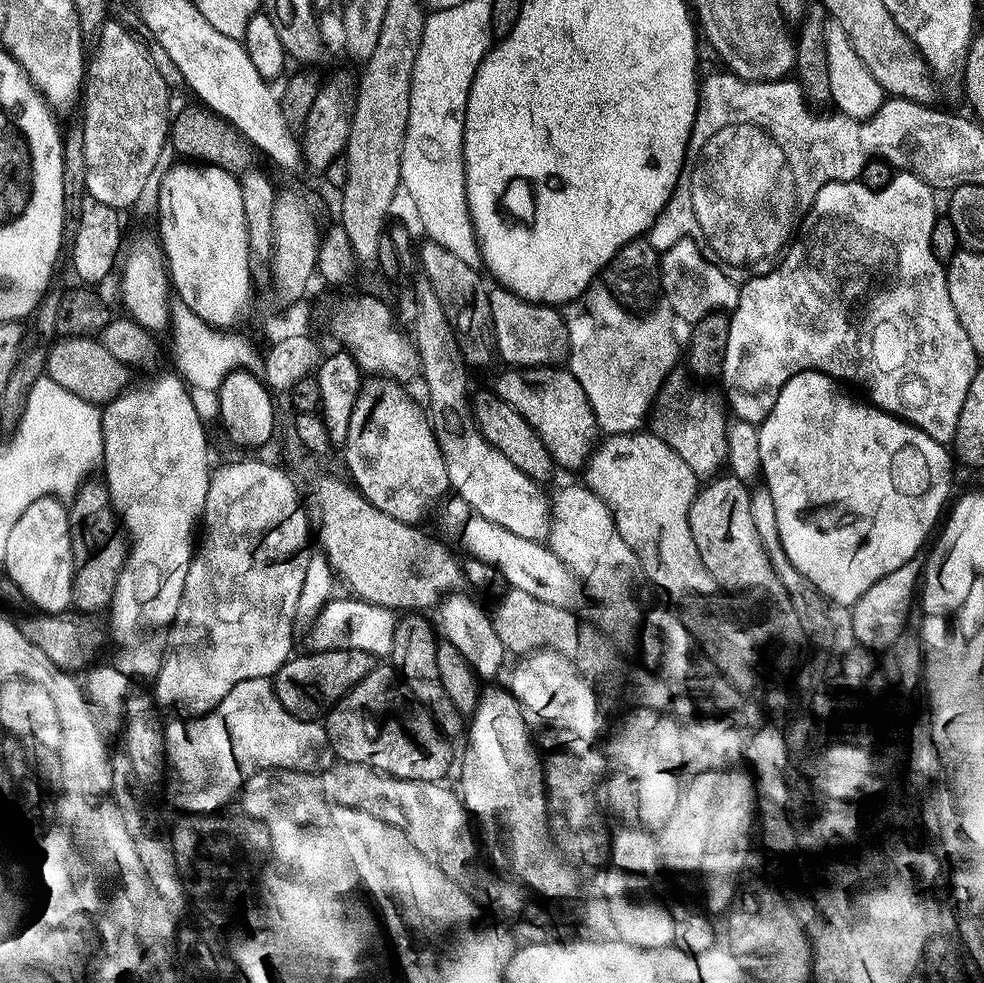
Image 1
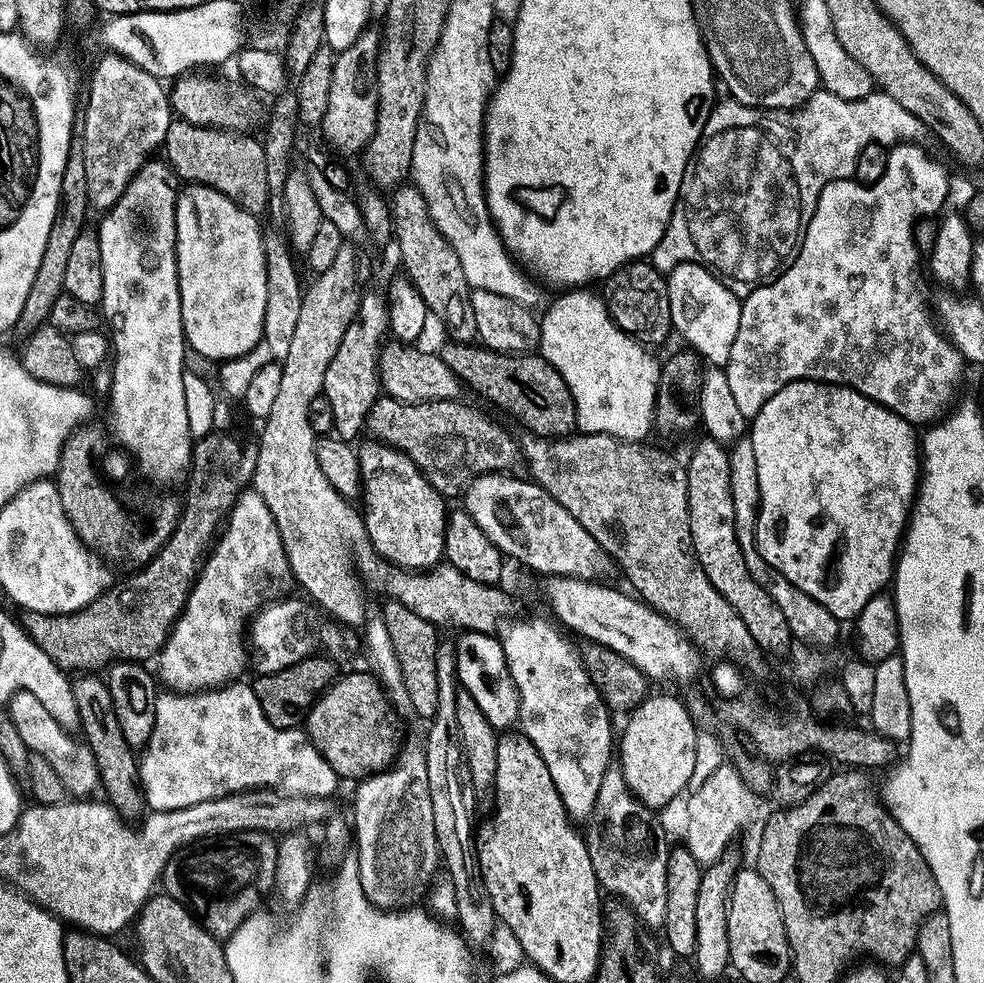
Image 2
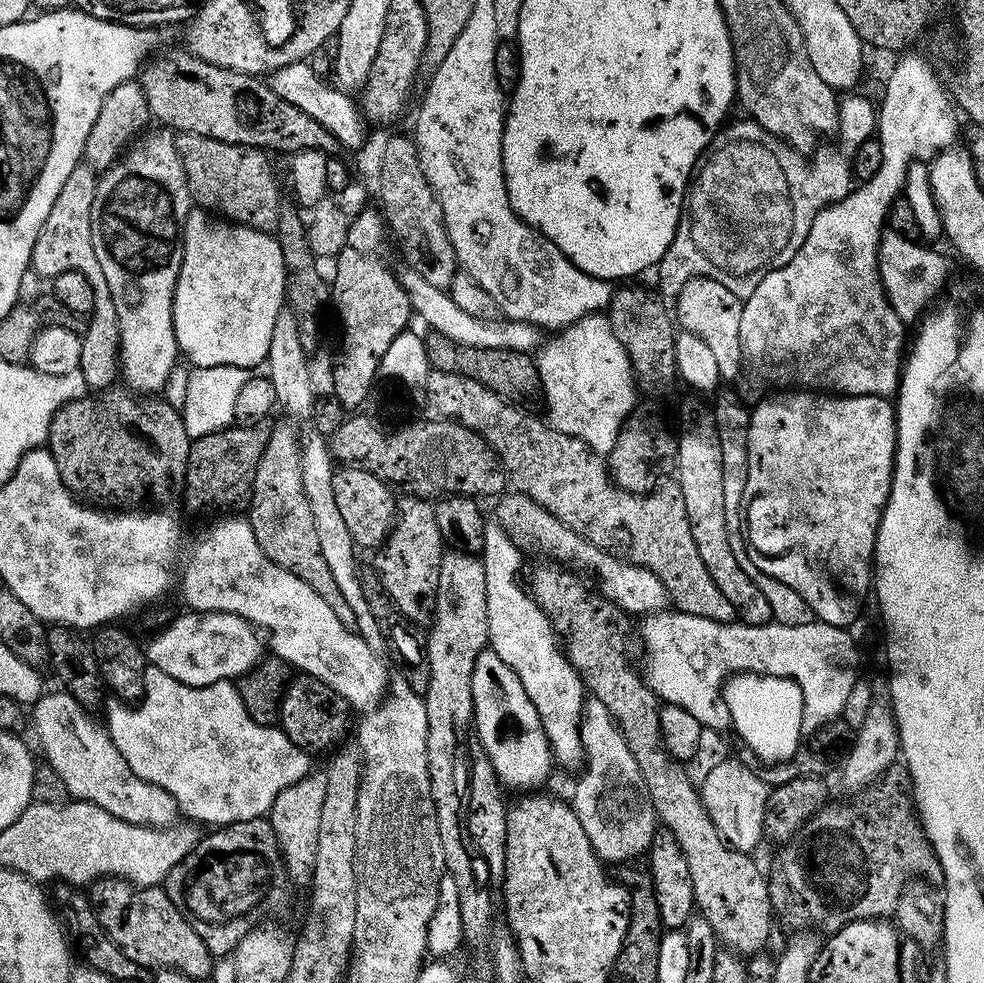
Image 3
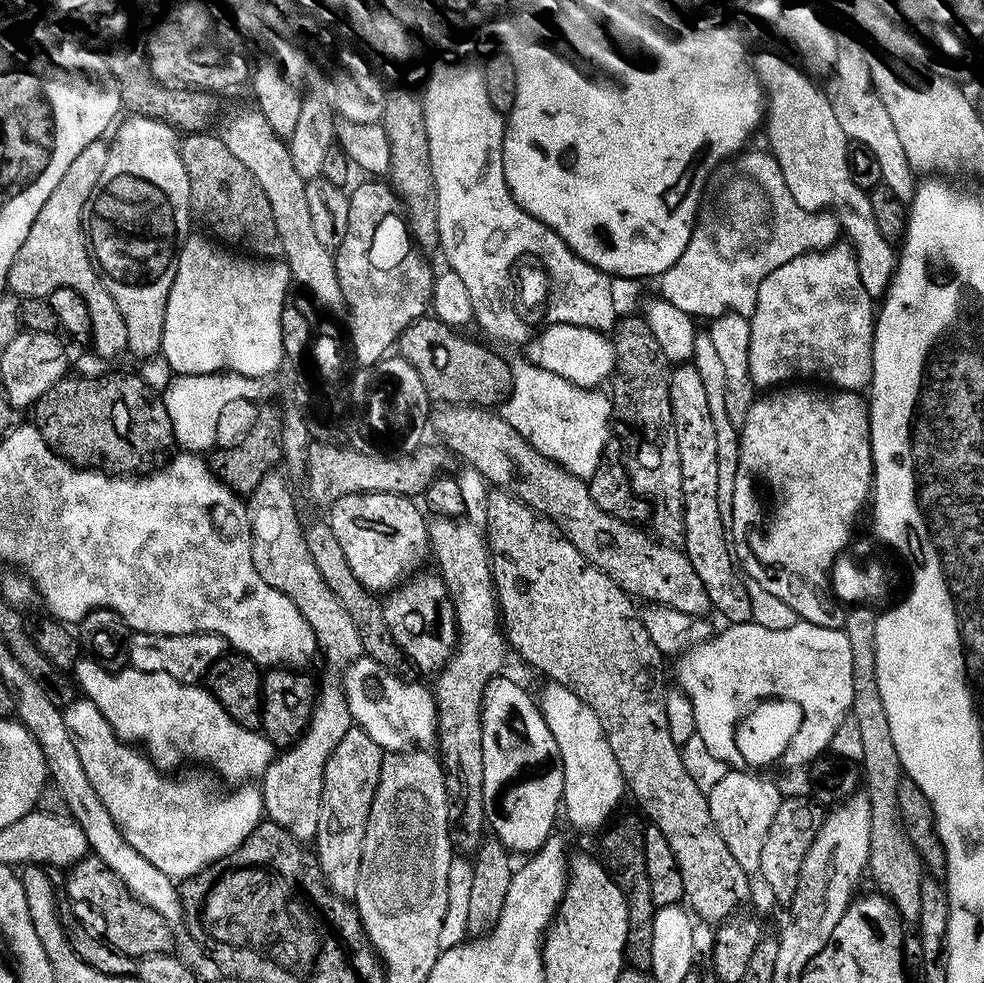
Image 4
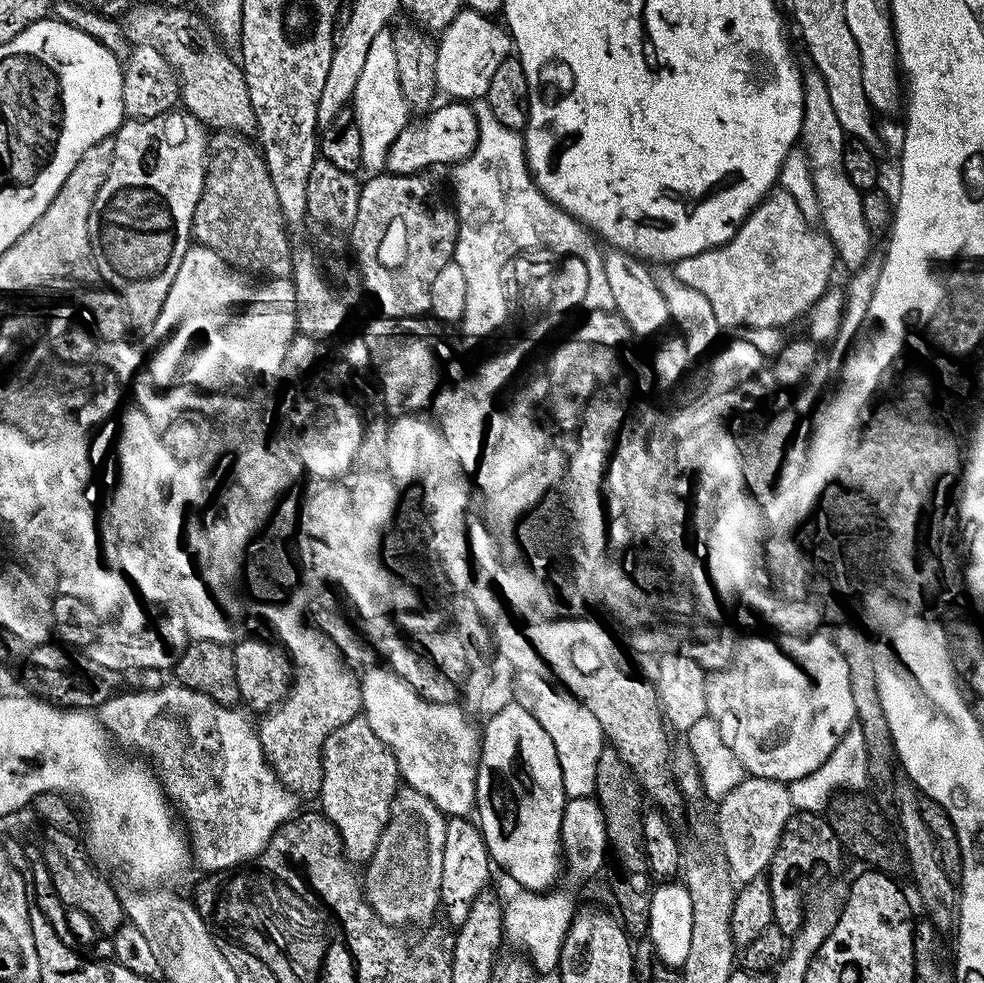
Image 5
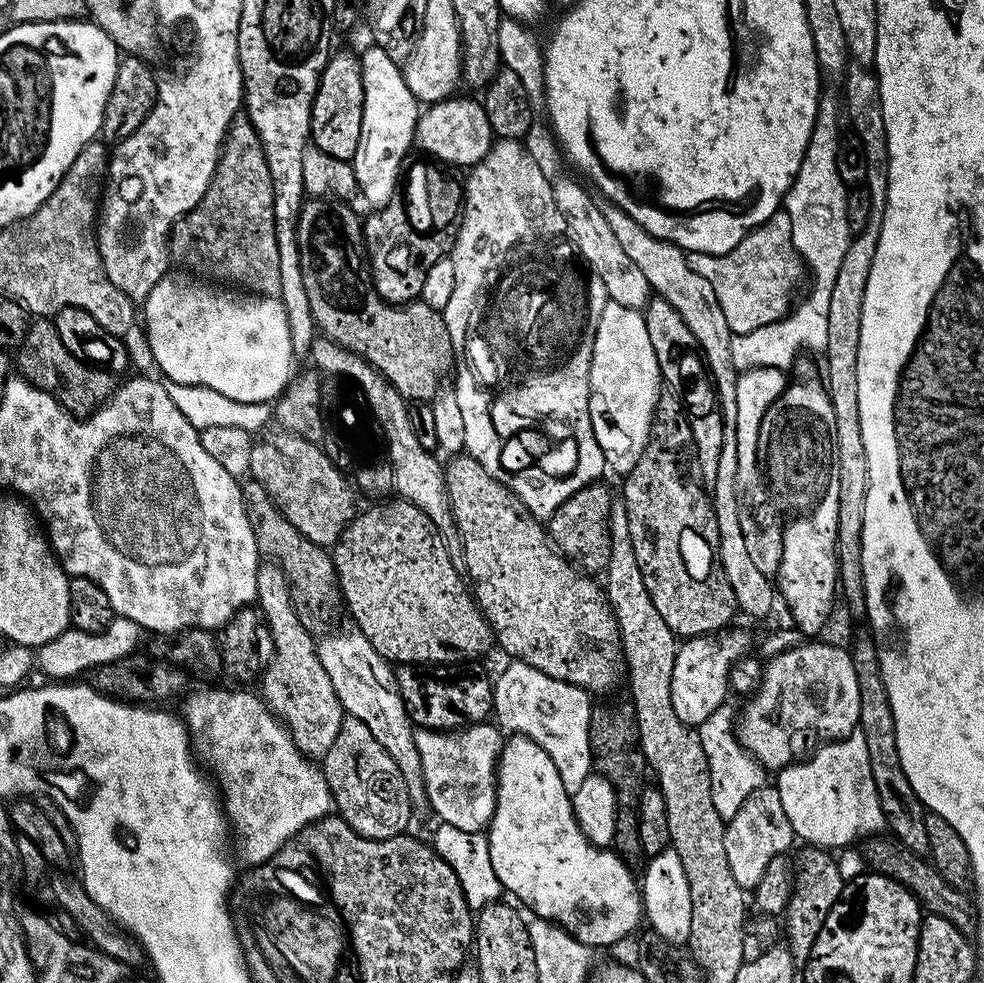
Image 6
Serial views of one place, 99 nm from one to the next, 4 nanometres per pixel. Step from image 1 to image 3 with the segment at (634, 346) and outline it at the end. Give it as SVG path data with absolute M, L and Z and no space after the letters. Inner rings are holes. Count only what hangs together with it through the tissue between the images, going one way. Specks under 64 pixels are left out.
M604 314L583 316L568 327L559 329L553 336L556 337L552 341L540 345L534 356L544 404L548 407L547 423L561 436L579 440L585 448L597 454L607 454L614 446L621 426L633 412L634 404L628 400L576 400L576 368L580 372L597 372L597 382L608 388L610 395L620 396L624 388L637 387L630 358Z

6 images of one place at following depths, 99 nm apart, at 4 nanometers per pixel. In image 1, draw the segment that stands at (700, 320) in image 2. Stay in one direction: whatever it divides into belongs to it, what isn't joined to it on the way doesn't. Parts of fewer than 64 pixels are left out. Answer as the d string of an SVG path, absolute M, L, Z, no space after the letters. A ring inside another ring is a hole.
M679 239L667 251L661 253L656 268L660 278L660 292L667 308L678 318L693 324L704 315L727 307L734 296L734 286L724 278L723 269L709 260L689 239Z

